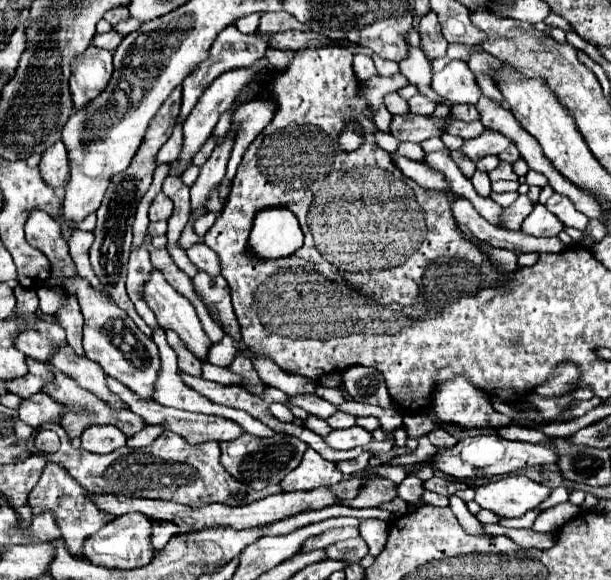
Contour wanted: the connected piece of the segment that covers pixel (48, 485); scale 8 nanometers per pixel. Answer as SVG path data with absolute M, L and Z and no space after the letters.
M54 461L46 463L38 485L28 495L28 503L30 503L32 511L48 509L48 511L54 511L54 515L58 515L58 525L62 529L62 537L66 539L66 547L74 557L78 557L78 547L82 545L82 539L86 539L86 535L100 531L106 523L116 519L114 515L108 515L102 509L98 509L96 503L92 501L92 497L88 495L88 491L78 481L74 481L74 477L70 477L70 473L62 465L54 463Z

